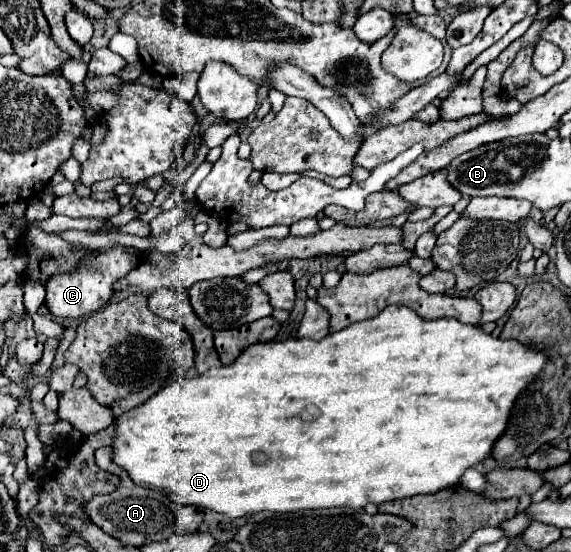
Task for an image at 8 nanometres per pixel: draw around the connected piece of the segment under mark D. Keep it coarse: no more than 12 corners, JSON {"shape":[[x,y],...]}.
{"shape":[[405,306],[121,414],[229,518],[459,484],[545,354]]}

